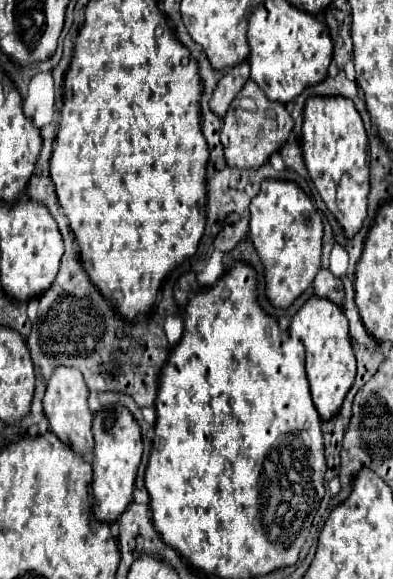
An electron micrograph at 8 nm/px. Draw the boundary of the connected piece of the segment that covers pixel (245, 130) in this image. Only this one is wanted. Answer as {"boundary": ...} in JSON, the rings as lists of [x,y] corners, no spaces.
{"boundary":[[[251,79],[243,85],[223,121],[225,125],[221,129],[221,143],[225,149],[225,159],[229,165],[235,165],[239,169],[257,169],[267,163],[271,153],[279,151],[287,143],[293,129],[293,119],[287,113],[285,105],[269,101]]]}

